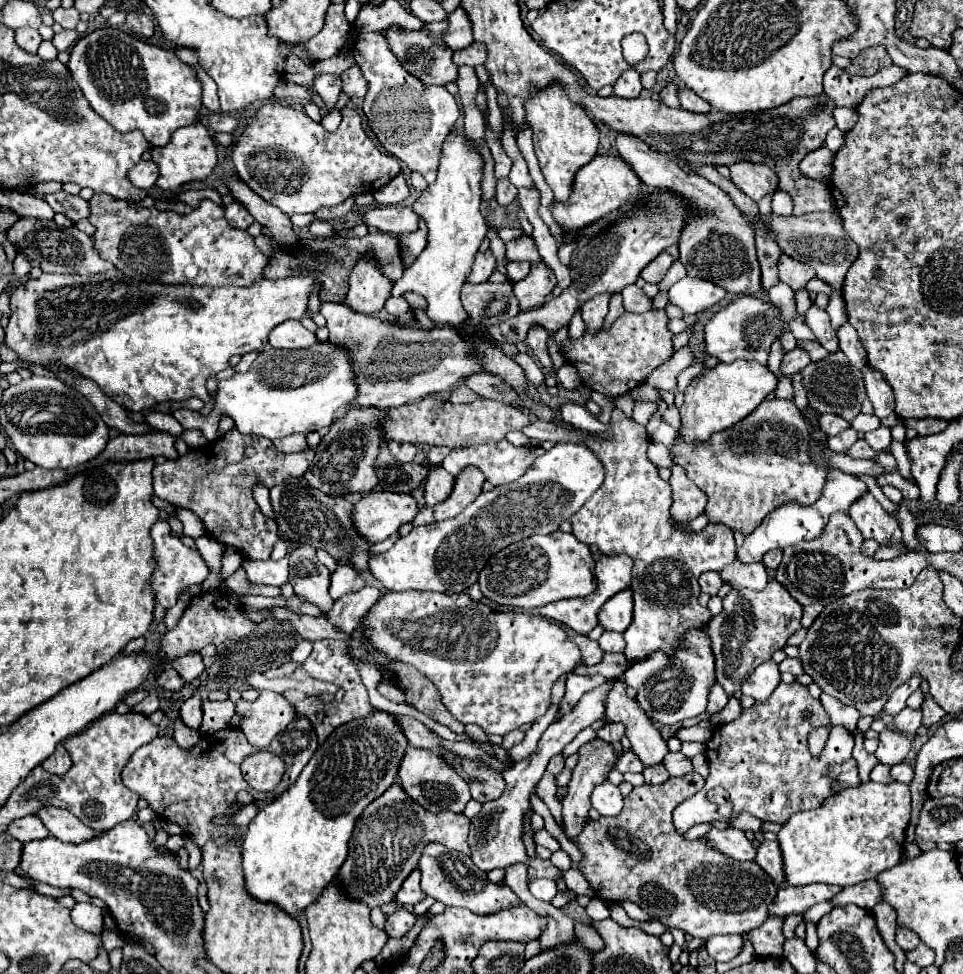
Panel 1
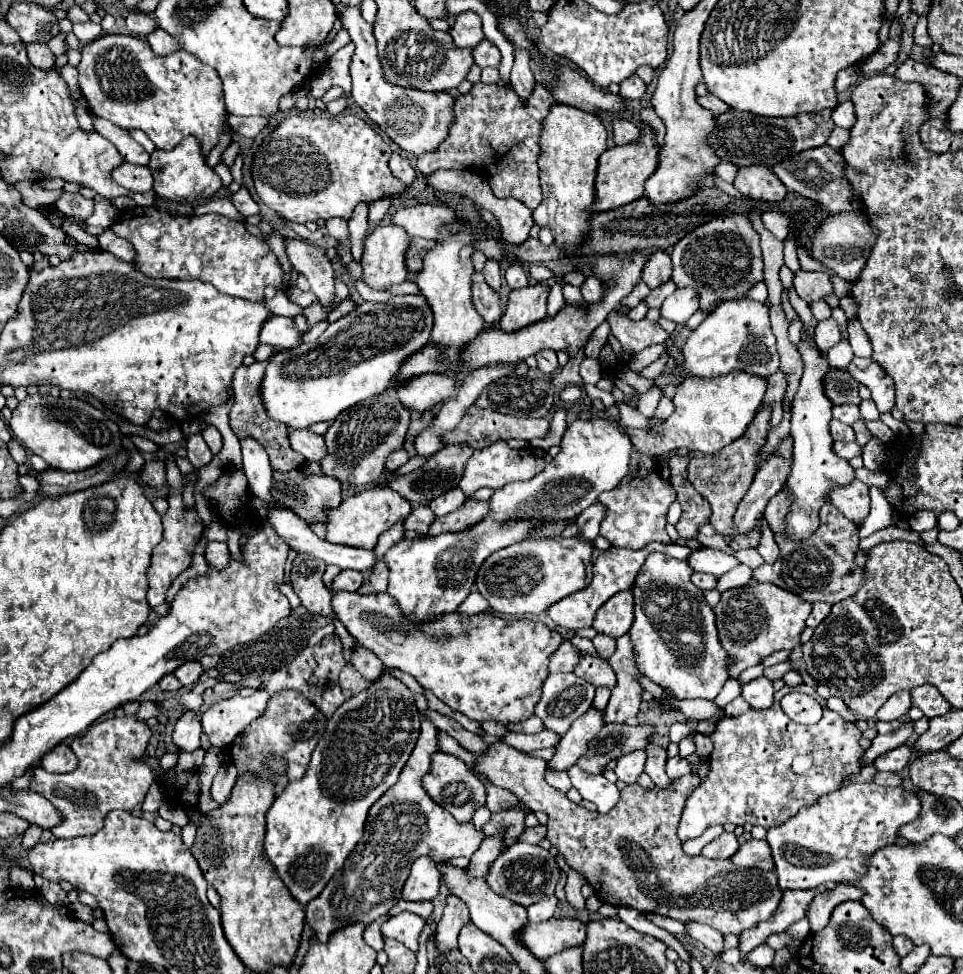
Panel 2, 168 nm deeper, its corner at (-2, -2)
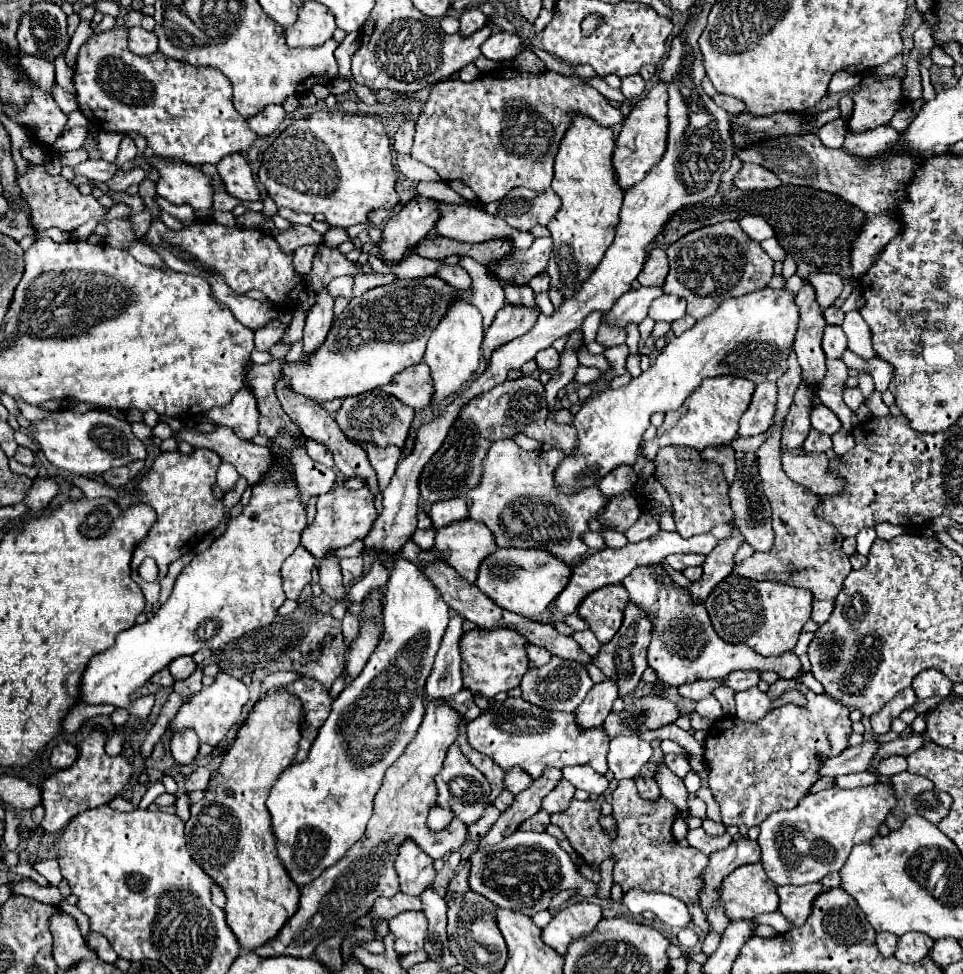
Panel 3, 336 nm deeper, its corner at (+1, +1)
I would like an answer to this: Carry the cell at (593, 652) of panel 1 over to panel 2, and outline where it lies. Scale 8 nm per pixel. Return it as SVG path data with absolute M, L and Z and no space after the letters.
M565 639L561 647L557 649L557 653L551 657L549 671L551 673L571 673L575 663L579 663L579 655L581 651L569 639Z

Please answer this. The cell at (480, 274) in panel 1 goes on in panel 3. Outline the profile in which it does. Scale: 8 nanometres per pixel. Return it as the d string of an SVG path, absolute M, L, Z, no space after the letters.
M462 256L460 266L472 276L474 288L472 288L472 296L468 296L468 302L482 312L484 330L486 330L492 324L496 312L506 306L504 290L502 290L500 282L496 278L492 278L488 274L488 270L482 264L478 264L476 260L472 260L470 256Z

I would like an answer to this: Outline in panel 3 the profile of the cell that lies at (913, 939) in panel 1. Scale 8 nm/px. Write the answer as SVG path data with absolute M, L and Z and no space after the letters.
M876 934L876 948L882 956L892 956L896 950L898 936L894 934Z

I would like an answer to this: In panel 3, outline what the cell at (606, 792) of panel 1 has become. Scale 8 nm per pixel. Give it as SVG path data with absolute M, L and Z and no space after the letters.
M564 766L562 778L578 790L586 790L588 794L602 796L608 790L608 780L588 766Z

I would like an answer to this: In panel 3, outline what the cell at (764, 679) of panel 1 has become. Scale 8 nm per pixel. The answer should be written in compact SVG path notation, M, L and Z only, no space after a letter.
M748 688L736 694L736 708L740 720L756 722L762 720L772 710L772 700L768 698L766 692L760 692L758 688Z

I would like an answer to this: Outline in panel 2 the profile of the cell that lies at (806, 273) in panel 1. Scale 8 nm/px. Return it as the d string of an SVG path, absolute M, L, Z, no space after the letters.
M795 271L795 279L793 279L795 291L797 295L811 303L817 299L823 299L825 295L831 295L831 283L829 283L829 275L823 271Z

